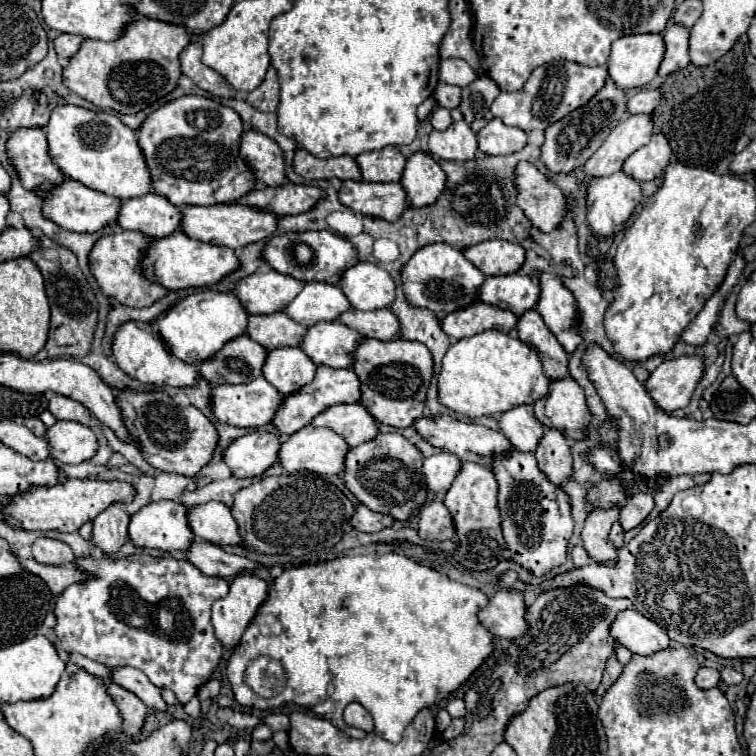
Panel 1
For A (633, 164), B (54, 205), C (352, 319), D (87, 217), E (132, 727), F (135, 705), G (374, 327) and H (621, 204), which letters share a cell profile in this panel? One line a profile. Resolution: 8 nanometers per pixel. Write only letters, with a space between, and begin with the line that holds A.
A
B D
C G
E F
H

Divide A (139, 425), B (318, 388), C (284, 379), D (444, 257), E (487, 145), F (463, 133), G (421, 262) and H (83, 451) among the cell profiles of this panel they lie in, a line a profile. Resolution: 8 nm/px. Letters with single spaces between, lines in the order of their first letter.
A
B
C
D G
E
F
H

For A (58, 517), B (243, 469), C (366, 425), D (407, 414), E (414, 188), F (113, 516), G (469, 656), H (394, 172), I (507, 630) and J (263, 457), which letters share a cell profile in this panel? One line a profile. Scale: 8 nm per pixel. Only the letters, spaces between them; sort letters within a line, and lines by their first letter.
A
B J
C
D
E
F
G
H
I

